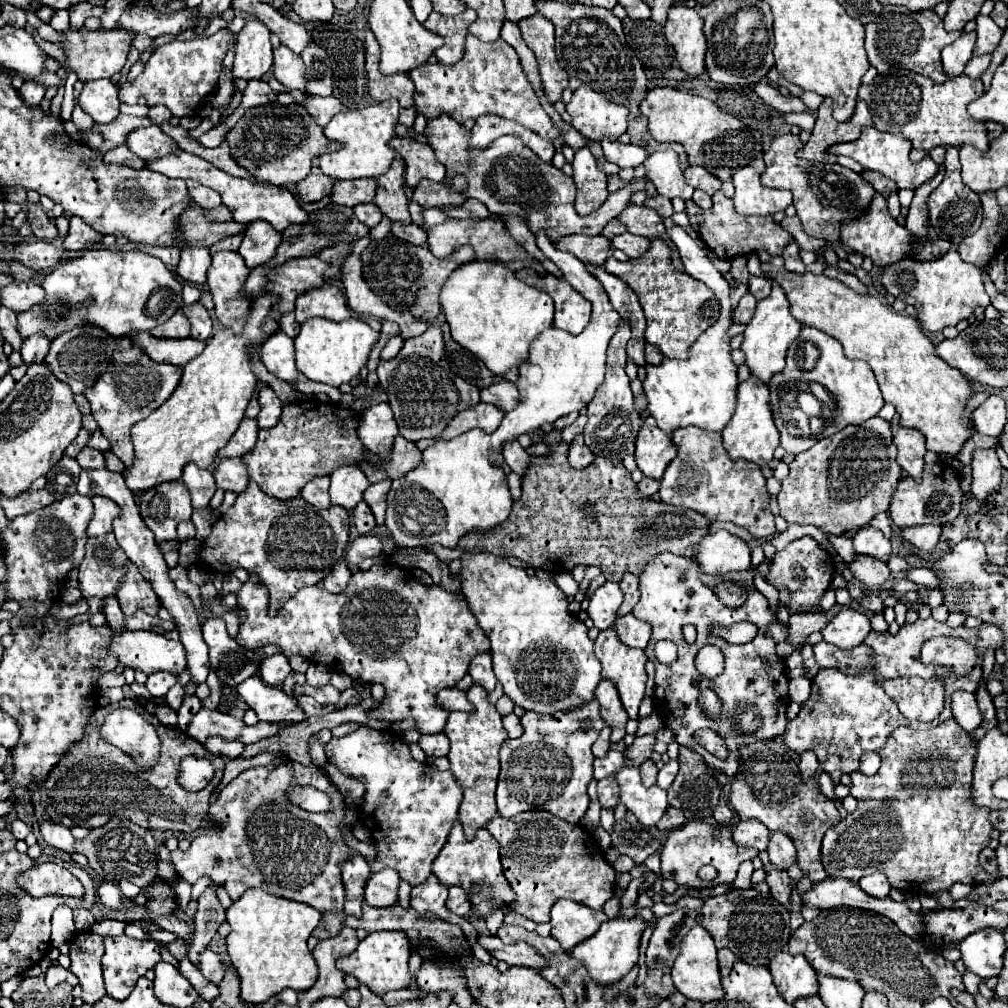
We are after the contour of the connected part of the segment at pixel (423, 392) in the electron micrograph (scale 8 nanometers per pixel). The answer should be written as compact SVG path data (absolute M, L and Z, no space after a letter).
M429 325L427 331L415 339L407 339L397 357L381 361L377 367L379 385L387 391L389 405L395 413L399 433L409 439L437 439L453 417L465 409L479 405L479 389L457 375L445 371L445 343L439 325Z

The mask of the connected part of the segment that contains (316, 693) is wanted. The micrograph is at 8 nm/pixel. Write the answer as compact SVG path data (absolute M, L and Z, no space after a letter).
M295 685L295 693L301 695L311 695L317 703L321 705L331 705L337 707L339 699L341 699L341 691L335 689L333 685L323 685L323 687L311 687L311 685Z

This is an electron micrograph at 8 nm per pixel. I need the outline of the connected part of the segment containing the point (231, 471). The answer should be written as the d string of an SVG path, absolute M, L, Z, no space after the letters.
M223 459L219 467L213 471L213 477L217 481L217 487L223 491L233 491L233 493L243 493L249 483L249 473L247 465L241 459Z

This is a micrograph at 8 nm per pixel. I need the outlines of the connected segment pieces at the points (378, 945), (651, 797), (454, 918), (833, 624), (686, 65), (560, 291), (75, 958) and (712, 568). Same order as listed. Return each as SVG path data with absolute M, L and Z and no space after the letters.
M375 931L375 933L369 933L363 941L359 941L359 947L351 955L341 957L337 961L337 969L341 969L347 975L357 977L359 983L367 985L373 993L383 995L387 991L397 991L397 989L409 987L409 981L411 981L411 975L407 969L409 955L411 955L411 949L409 949L409 941L407 941L405 933Z
M623 767L617 773L617 783L619 783L619 801L635 813L635 817L643 825L657 825L661 817L665 815L669 803L667 803L667 793L659 789L657 785L653 787L643 787L641 777L637 775L639 767Z
M433 873L427 877L427 881L423 881L423 885L415 885L411 889L411 907L415 911L419 911L419 913L429 911L443 921L457 923L465 931L465 937L471 943L475 959L480 963L489 963L491 956L478 944L479 933L475 931L475 927L467 919L463 919L463 917L451 913L449 909L445 909L445 899L447 899L447 887Z
M843 607L821 631L827 643L837 645L839 649L853 649L865 641L871 633L871 623L865 613Z
M671 7L669 19L665 23L665 37L673 45L677 61L689 77L699 77L707 71L707 67L703 65L707 51L703 19L699 17L695 7Z
M547 273L539 279L539 287L555 301L555 327L573 335L581 333L591 317L591 303L581 297L565 279Z
M77 933L71 943L71 973L79 979L83 987L81 999L87 1005L93 1005L95 1001L101 1001L105 997L105 985L103 985L103 971L101 971L101 957L105 953L103 937L97 933Z
M727 531L705 535L697 547L699 549L695 553L695 561L703 573L725 575L751 567L751 549L745 541Z

